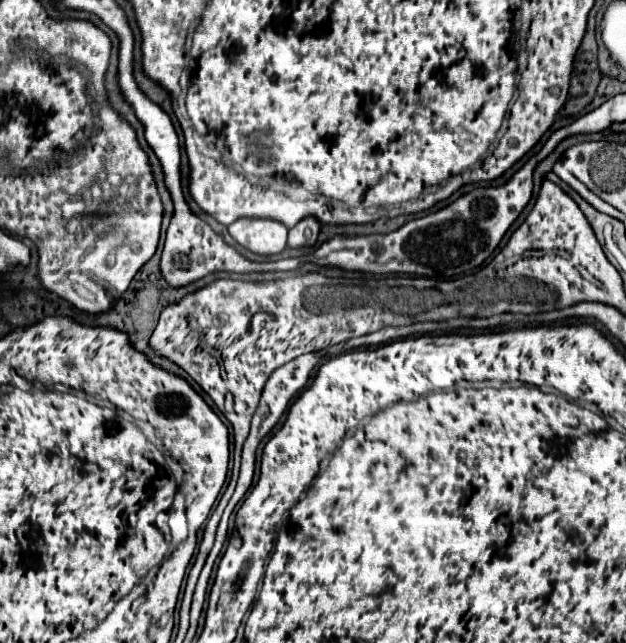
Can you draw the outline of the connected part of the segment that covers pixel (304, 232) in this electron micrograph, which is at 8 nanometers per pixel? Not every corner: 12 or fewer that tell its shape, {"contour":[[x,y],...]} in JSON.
{"contour":[[302,218],[288,234],[288,246],[316,242],[320,222]]}

